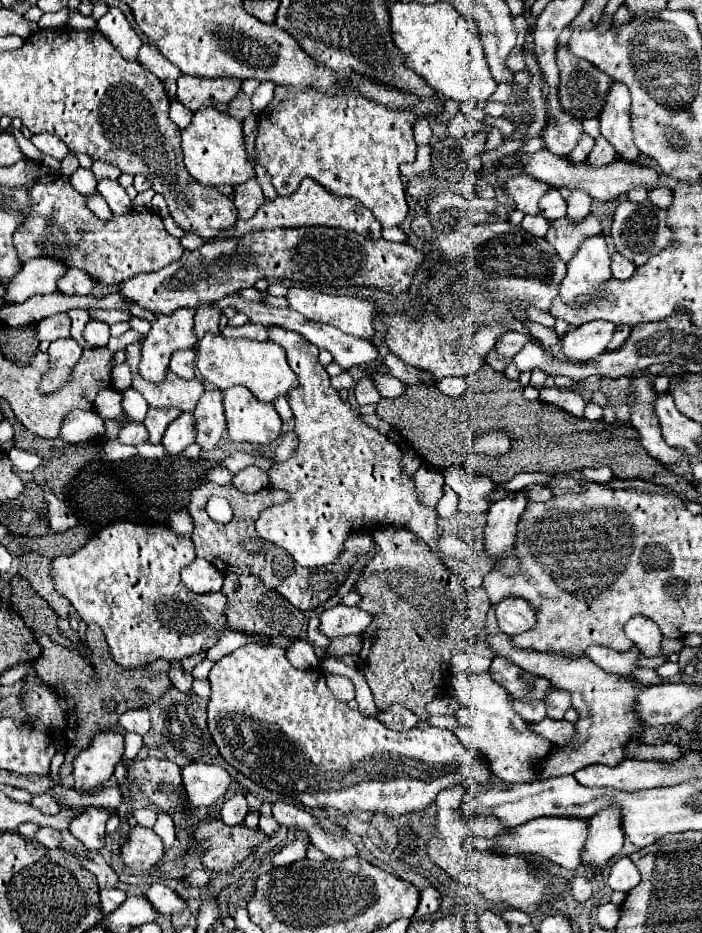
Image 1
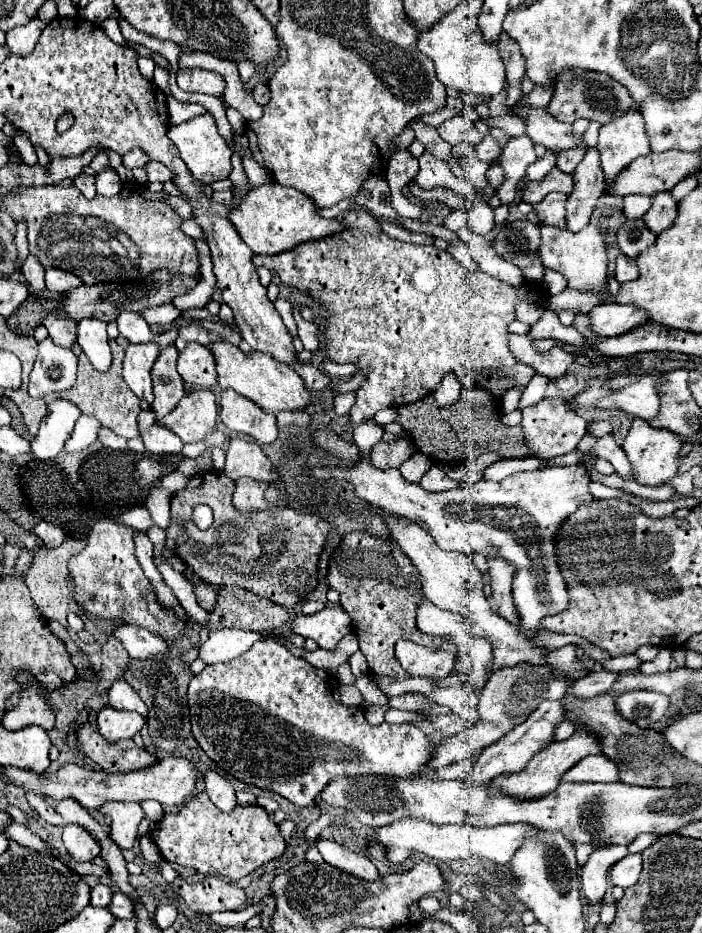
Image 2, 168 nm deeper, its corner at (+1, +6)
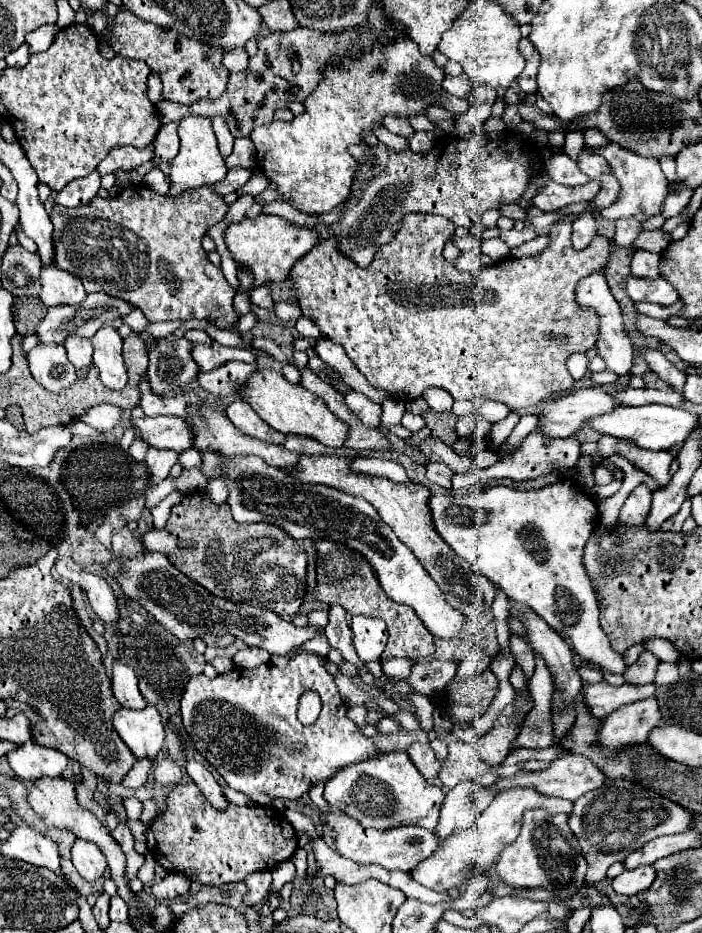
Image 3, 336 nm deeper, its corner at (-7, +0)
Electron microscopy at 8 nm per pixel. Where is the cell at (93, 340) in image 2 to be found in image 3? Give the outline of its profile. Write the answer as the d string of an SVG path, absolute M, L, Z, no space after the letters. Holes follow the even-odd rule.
M101 326L97 334L91 338L93 342L93 364L101 372L101 380L107 388L121 390L127 384L127 368L121 356L123 338L117 328Z

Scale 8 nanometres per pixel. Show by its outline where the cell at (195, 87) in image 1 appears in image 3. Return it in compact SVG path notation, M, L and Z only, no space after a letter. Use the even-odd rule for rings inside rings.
M121 4L113 24L107 28L109 32L109 46L117 56L127 56L135 60L147 62L153 74L159 74L163 84L163 98L177 104L193 104L201 98L219 98L227 88L229 72L223 66L225 50L217 50L213 46L205 46L203 42L185 38L175 30L165 30L151 22L145 22L133 16Z

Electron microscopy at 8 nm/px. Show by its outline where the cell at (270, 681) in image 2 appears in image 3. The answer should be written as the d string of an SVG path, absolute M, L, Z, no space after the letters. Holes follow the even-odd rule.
M307 652L295 656L295 658L293 658L287 666L283 666L283 668L279 668L279 666L275 666L275 664L271 664L271 662L267 662L267 664L255 666L255 668L251 668L251 670L247 670L247 668L233 668L231 672L221 674L221 676L217 676L217 678L213 678L213 680L209 680L205 674L191 676L189 682L185 684L183 694L181 694L181 718L183 718L183 726L185 726L187 734L191 736L195 748L197 748L197 750L207 758L207 762L223 776L223 780L225 780L233 790L245 794L247 798L251 798L253 802L257 802L257 804L261 804L261 806L269 806L275 798L297 800L297 798L301 798L301 794L309 792L315 782L319 782L319 780L329 780L339 768L343 768L343 766L347 766L347 764L355 764L355 762L367 760L367 758L371 758L371 756L377 754L377 750L375 750L371 738L361 736L361 734L357 732L357 726L347 718L347 706L341 702L337 684L335 684L335 680L333 680L333 676L327 672L325 662L323 662L323 656L307 654ZM305 692L315 692L315 694L319 694L319 698L321 698L321 714L319 714L319 718L317 718L317 722L315 722L313 726L303 726L303 724L299 722L299 718L297 718L297 704L299 704L299 698L301 698Z

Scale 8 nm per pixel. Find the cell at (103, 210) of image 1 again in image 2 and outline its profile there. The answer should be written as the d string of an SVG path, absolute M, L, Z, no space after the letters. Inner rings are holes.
M81 174L75 178L75 186L81 190L81 194L89 200L95 198L95 176L87 176L87 174Z

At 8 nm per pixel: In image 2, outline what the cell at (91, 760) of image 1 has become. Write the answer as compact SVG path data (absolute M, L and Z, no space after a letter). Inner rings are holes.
M103 708L97 714L97 726L101 730L101 736L107 738L109 742L133 738L143 728L145 722L147 718L137 712L121 712L115 708Z

